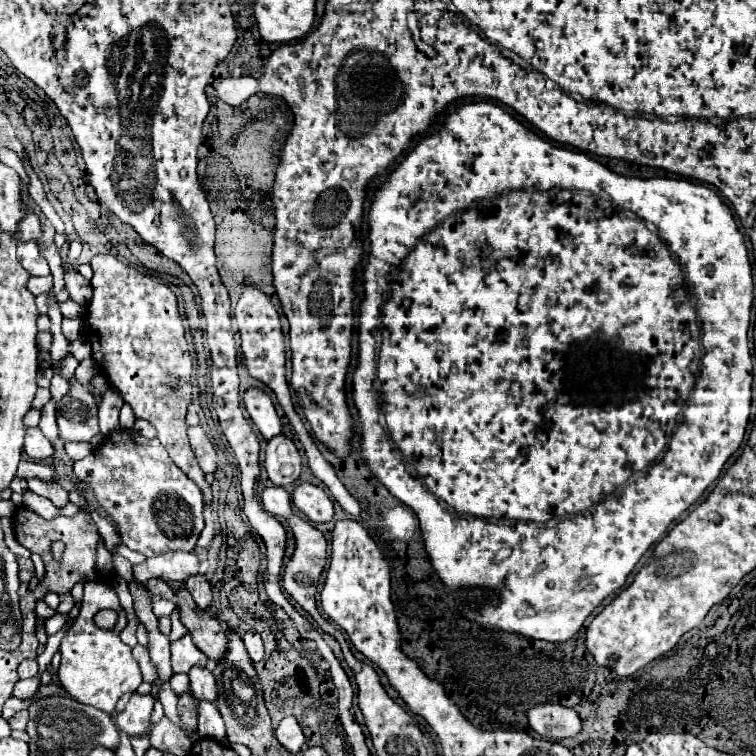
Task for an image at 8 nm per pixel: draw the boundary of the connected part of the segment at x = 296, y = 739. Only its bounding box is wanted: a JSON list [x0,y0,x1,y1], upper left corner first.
[275,716,305,754]

